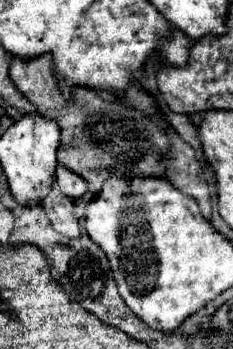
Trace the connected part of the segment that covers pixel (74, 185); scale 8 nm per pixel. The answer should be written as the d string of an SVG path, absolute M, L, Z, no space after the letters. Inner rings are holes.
M59 165L59 169L57 169L57 185L59 185L61 193L65 197L69 197L71 201L81 199L87 193L87 183L83 181L83 177L71 173L63 165Z

